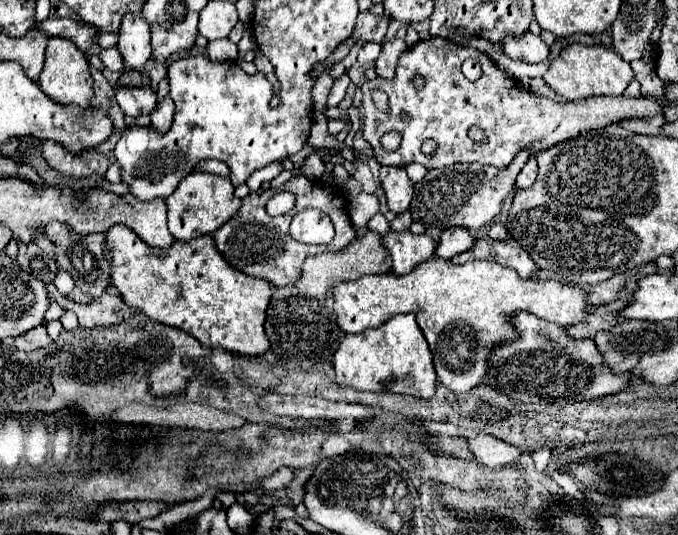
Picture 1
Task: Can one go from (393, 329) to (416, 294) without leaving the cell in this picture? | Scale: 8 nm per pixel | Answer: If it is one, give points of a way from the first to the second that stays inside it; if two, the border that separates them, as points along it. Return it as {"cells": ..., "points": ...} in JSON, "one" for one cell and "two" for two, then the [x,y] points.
{"cells":"two","points":[[344,334],[359,334],[372,328],[378,328],[378,326],[385,324],[390,318],[398,314],[414,313],[433,356],[437,383]]}

